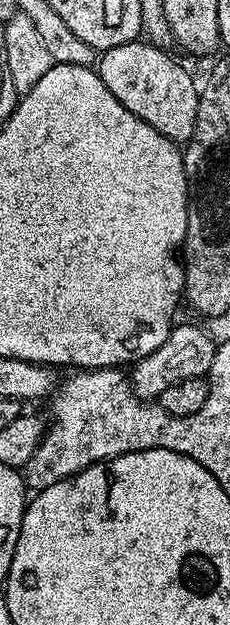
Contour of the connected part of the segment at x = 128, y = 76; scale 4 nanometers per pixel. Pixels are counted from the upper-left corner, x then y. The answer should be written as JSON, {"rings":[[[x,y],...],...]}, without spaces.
{"rings":[[[135,39],[129,44],[103,49],[98,56],[100,81],[139,120],[146,121],[168,140],[187,142],[192,139],[192,131],[196,129],[200,105],[198,84],[196,88],[191,74],[170,53],[160,49],[163,47],[152,42],[140,43],[139,39]]]}

